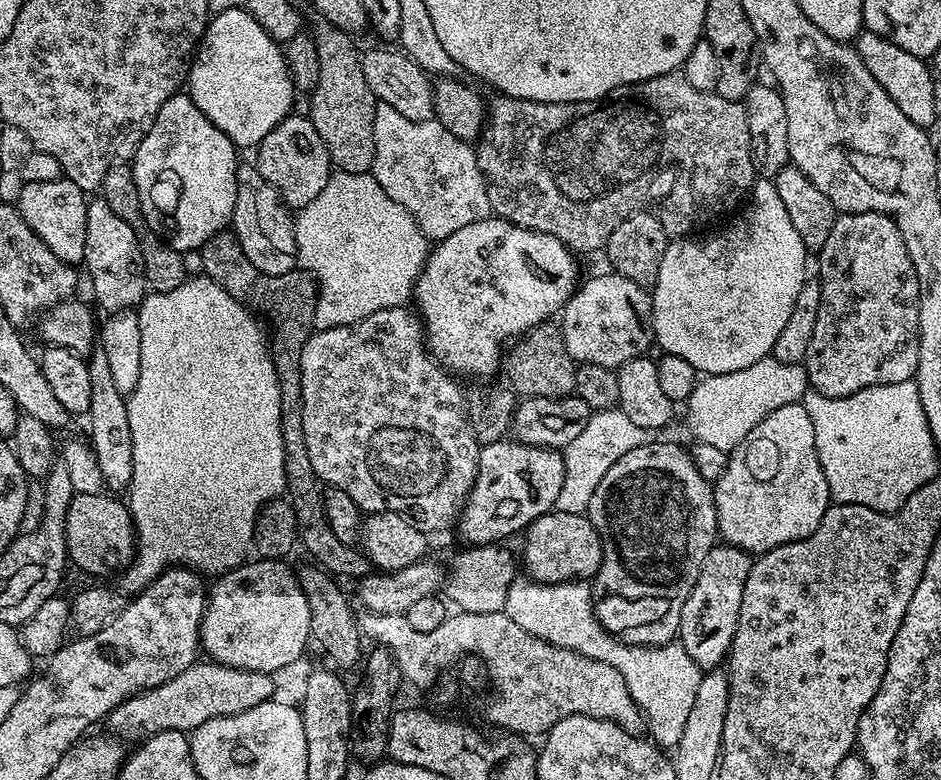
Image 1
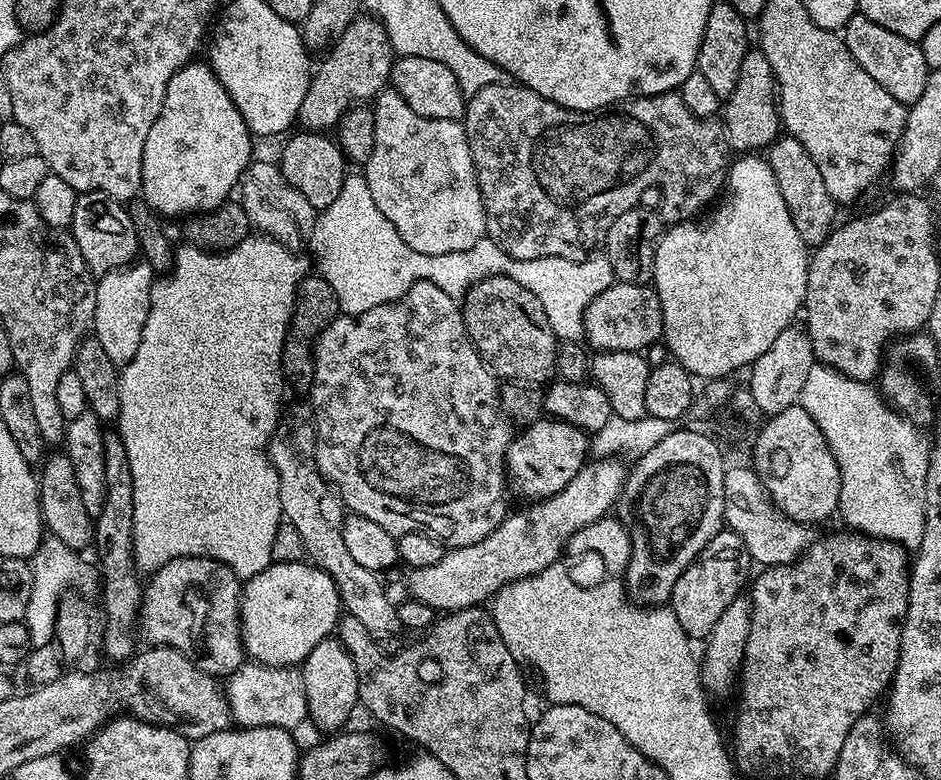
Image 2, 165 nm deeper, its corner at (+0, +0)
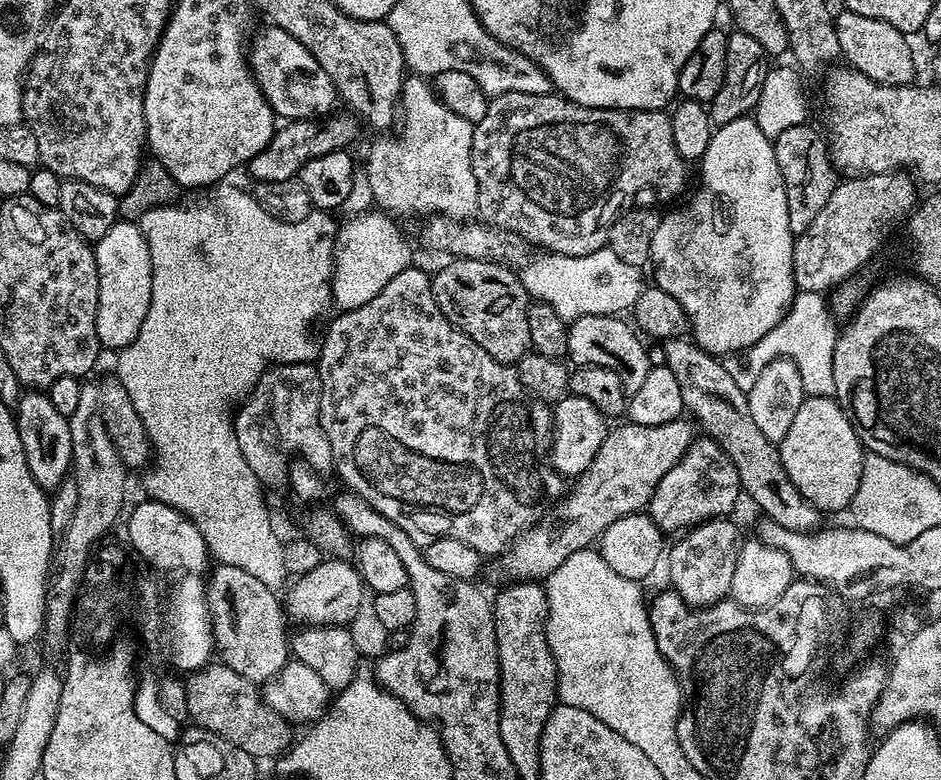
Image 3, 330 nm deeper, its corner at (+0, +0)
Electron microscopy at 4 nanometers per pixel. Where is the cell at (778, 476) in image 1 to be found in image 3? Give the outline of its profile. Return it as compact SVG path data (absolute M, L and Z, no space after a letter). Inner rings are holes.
M808 396L802 406L798 406L798 414L794 414L794 422L790 430L786 430L786 438L778 442L782 466L790 482L801 492L802 498L808 499L821 513L840 512L843 508L845 511L851 505L854 494L858 494L858 482L862 478L866 455L865 445L862 440L860 444L859 435L861 433L849 413L832 396Z

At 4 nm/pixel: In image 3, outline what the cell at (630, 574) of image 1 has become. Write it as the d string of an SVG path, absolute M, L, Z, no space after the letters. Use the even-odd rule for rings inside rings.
M693 439L692 445L686 450L686 454L682 454L680 461L670 470L666 470L662 482L658 482L658 486L648 503L646 509L648 515L660 527L660 531L665 534L671 534L671 532L680 534L689 528L696 527L697 524L703 524L705 520L719 520L727 517L731 513L728 511L735 506L736 499L742 496L738 470L735 469L734 463L716 444L715 440L701 439Z

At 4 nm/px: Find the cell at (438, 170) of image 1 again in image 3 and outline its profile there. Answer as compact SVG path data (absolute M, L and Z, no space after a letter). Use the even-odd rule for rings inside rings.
M405 75L398 105L402 115L395 129L393 140L376 140L366 161L368 188L385 213L400 216L424 216L423 218L447 218L455 222L468 222L477 215L478 174L472 165L472 130L474 125L454 114L436 96L436 89L425 77Z

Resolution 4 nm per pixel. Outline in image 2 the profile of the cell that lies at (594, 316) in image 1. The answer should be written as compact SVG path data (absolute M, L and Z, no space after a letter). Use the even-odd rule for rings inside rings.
M614 282L590 306L584 315L584 340L602 352L643 353L664 335L662 306L655 287L647 284Z

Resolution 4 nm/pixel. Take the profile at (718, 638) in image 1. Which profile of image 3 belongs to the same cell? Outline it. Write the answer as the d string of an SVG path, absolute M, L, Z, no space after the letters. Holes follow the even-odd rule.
M732 518L705 520L687 529L677 540L680 541L666 552L671 591L678 593L691 608L708 608L725 599L732 590L734 566L738 566L742 543L742 535Z

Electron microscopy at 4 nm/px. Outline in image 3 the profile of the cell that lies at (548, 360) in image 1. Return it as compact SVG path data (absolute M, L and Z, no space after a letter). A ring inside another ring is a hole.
M452 258L435 273L431 273L432 296L451 324L456 325L490 358L515 365L531 349L528 333L530 297L520 284L519 275L509 265L495 260Z

